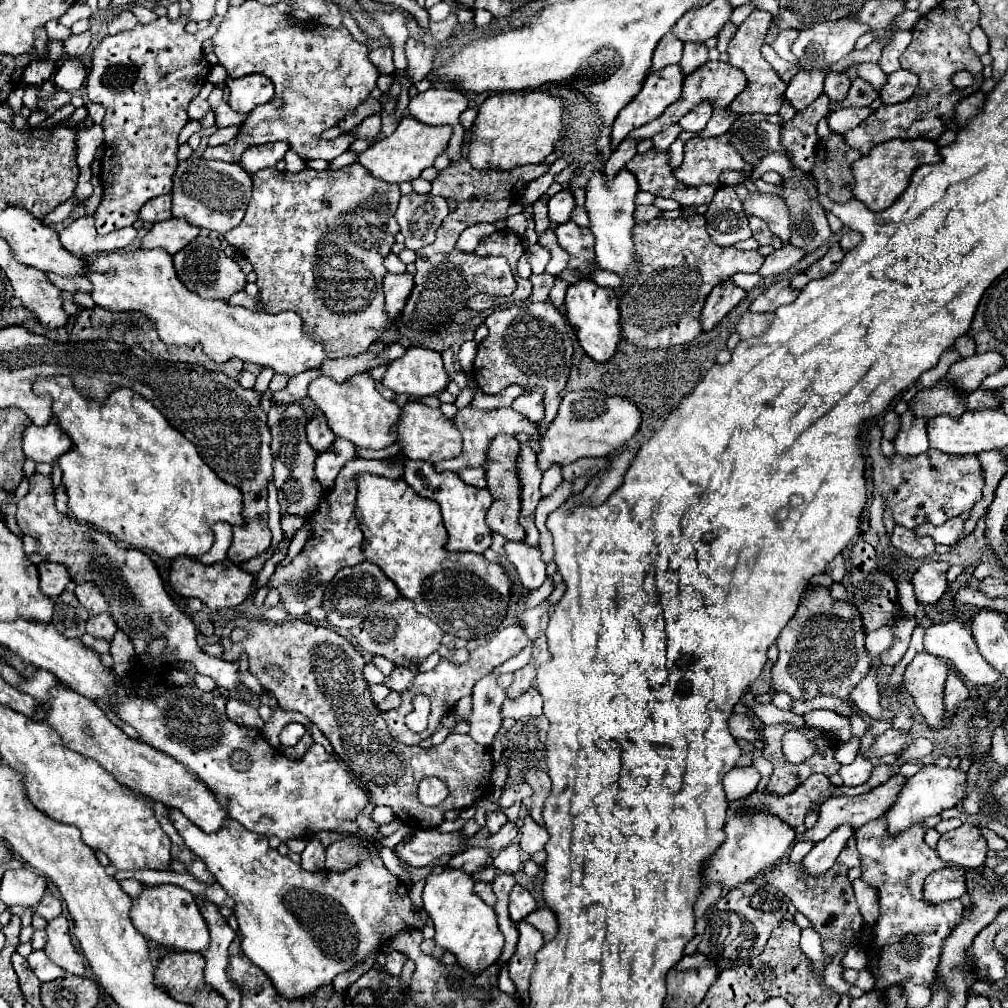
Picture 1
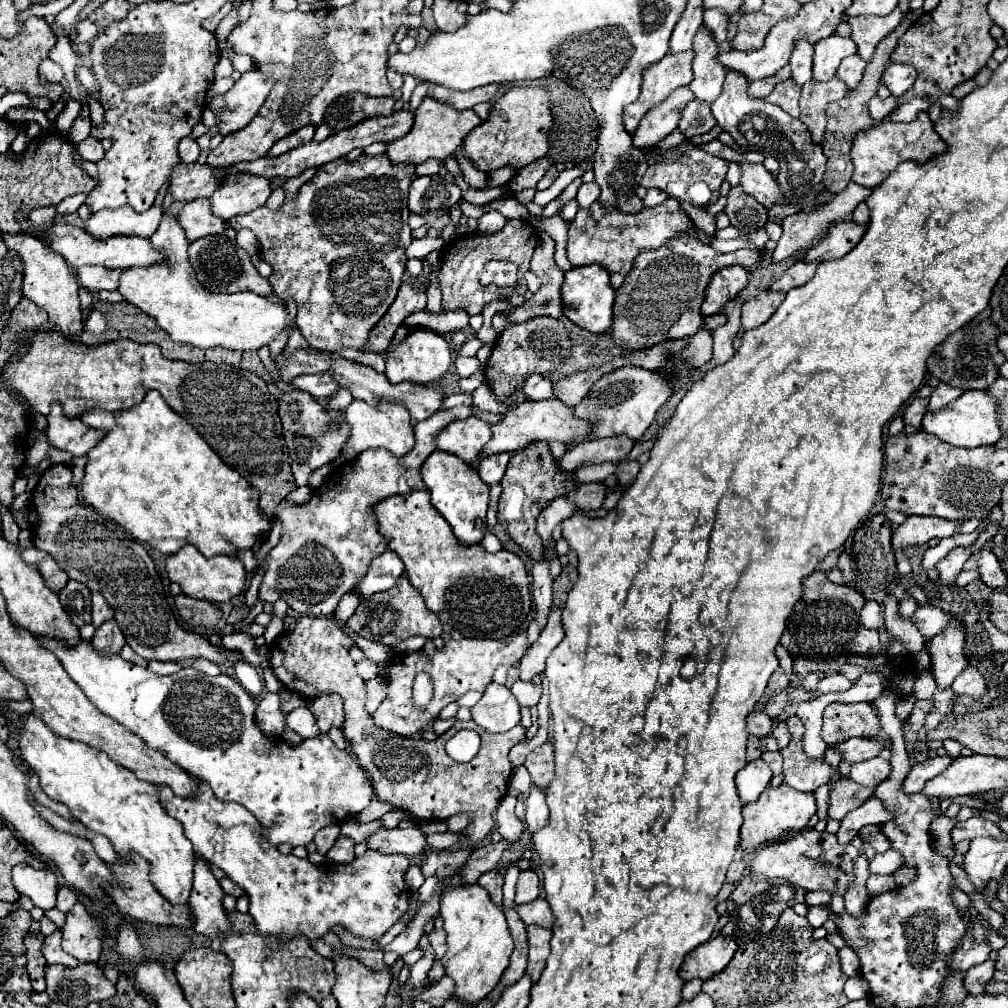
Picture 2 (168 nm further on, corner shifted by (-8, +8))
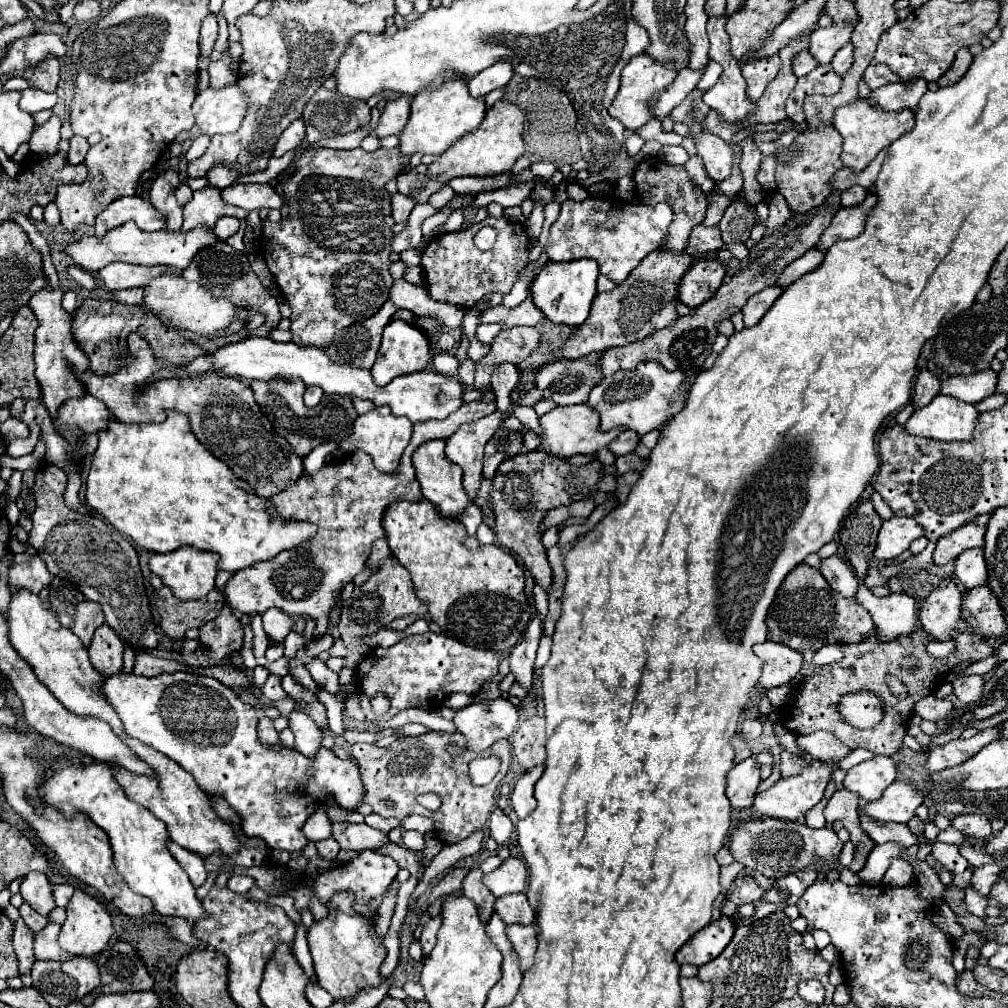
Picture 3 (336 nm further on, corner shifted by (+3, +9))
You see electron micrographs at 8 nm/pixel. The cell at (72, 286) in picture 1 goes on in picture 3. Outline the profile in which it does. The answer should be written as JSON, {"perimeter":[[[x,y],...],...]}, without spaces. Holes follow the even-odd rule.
{"perimeter":[[[110,263],[104,269],[98,271],[98,281],[108,289],[134,289],[146,285],[150,277],[156,277],[158,273],[172,271],[172,273],[182,273],[180,269],[174,267],[140,267],[140,265],[130,265],[130,263]]]}

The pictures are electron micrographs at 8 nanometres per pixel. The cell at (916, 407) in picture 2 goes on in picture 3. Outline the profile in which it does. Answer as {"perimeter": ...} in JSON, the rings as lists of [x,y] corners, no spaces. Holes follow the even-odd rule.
{"perimeter":[[[922,371],[914,385],[914,395],[912,395],[914,409],[926,407],[934,399],[934,395],[938,395],[938,385],[940,385],[938,377],[934,377],[930,371]]]}

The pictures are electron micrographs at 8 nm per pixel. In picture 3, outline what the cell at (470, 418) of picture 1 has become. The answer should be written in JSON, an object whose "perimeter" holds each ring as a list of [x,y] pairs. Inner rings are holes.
{"perimeter":[[[558,405],[556,409],[552,409],[546,415],[540,415],[540,427],[542,427],[542,435],[538,435],[542,439],[540,451],[550,453],[550,455],[558,455],[558,457],[572,457],[578,453],[590,455],[596,453],[598,449],[606,447],[622,429],[614,429],[614,431],[600,431],[598,429],[598,413],[594,409],[586,409],[584,405]]]}

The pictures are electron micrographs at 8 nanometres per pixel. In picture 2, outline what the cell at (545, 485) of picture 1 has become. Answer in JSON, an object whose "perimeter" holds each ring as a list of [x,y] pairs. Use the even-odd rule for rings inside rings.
{"perimeter":[[[625,436],[585,440],[567,452],[565,458],[559,460],[559,466],[563,472],[573,472],[581,464],[601,464],[601,462],[611,462],[611,460],[623,460],[631,452],[633,444],[635,442]]]}

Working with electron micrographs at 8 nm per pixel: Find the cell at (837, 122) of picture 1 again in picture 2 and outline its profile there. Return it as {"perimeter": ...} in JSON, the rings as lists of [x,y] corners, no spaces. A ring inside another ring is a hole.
{"perimeter":[[[873,96],[867,106],[869,106],[871,118],[873,118],[875,122],[881,122],[881,120],[885,120],[885,118],[897,108],[897,98],[895,98],[895,96],[889,96],[889,98],[881,100],[879,96]]]}

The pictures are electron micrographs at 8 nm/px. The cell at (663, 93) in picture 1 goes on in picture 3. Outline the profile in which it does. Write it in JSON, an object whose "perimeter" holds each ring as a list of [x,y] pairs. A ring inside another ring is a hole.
{"perimeter":[[[642,53],[634,59],[630,59],[630,63],[622,69],[622,83],[620,83],[620,91],[616,95],[616,101],[608,107],[608,113],[618,119],[626,129],[636,131],[638,127],[646,125],[650,121],[650,113],[646,113],[646,101],[650,101],[650,97],[654,93],[658,93],[658,89],[664,89],[666,85],[670,85],[670,81],[674,81],[674,77],[678,75],[676,69],[666,67],[664,63],[652,59],[650,55]]]}

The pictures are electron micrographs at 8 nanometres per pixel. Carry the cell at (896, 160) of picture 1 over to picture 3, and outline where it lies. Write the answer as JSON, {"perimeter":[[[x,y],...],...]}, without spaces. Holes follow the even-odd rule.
{"perimeter":[[[860,99],[858,103],[840,107],[836,111],[834,127],[844,139],[844,143],[842,143],[842,163],[844,163],[844,167],[852,169],[854,173],[860,173],[870,165],[870,161],[874,161],[874,157],[882,149],[890,147],[896,139],[900,139],[902,133],[912,131],[912,127],[914,127],[914,111],[902,109],[902,111],[886,113],[882,109],[876,109],[876,105],[870,105],[866,99]]]}

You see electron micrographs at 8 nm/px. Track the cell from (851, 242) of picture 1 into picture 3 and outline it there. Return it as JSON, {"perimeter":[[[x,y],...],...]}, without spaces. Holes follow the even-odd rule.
{"perimeter":[[[854,185],[846,193],[842,193],[842,207],[854,207],[860,205],[866,199],[866,189]]]}

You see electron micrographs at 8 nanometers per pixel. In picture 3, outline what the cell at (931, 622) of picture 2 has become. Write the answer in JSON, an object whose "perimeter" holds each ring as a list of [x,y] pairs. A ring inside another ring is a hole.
{"perimeter":[[[860,587],[856,601],[868,609],[874,619],[874,625],[882,635],[876,635],[880,643],[894,641],[900,635],[908,635],[918,625],[918,601],[904,593],[874,597],[868,587]]]}

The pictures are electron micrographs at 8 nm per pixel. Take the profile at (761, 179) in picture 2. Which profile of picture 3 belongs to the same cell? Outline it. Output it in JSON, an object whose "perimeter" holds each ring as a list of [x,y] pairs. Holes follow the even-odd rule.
{"perimeter":[[[702,125],[690,127],[690,137],[696,139],[698,157],[702,157],[708,175],[718,183],[730,177],[734,167],[734,149],[716,135],[704,133]]]}

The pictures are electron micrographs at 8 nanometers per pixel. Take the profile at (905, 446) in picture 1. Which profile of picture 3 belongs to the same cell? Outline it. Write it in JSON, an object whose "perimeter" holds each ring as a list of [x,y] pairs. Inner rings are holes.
{"perimeter":[[[988,369],[966,377],[948,377],[940,383],[940,395],[952,395],[966,403],[978,403],[994,393],[996,371]]]}

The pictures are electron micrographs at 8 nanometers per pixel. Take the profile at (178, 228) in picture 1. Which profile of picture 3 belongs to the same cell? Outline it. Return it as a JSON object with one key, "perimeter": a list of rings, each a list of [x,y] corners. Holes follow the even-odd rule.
{"perimeter":[[[210,187],[194,191],[192,201],[184,205],[184,225],[182,225],[180,231],[186,233],[186,231],[196,229],[196,227],[212,229],[214,223],[224,215],[238,217],[240,221],[244,219],[244,223],[246,223],[248,211],[232,207],[232,205],[226,205],[224,201],[220,201],[218,193],[220,193],[220,189],[210,189]]]}

